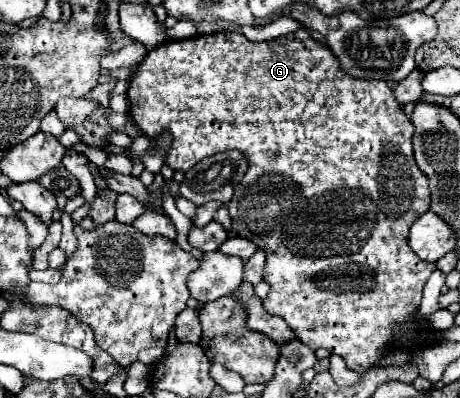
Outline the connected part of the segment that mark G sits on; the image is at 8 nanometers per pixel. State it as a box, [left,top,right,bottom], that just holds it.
[126,29,436,373]

